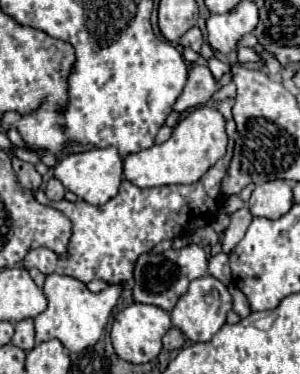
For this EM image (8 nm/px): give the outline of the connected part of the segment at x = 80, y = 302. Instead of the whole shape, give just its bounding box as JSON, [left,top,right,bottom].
[35,274,123,352]

